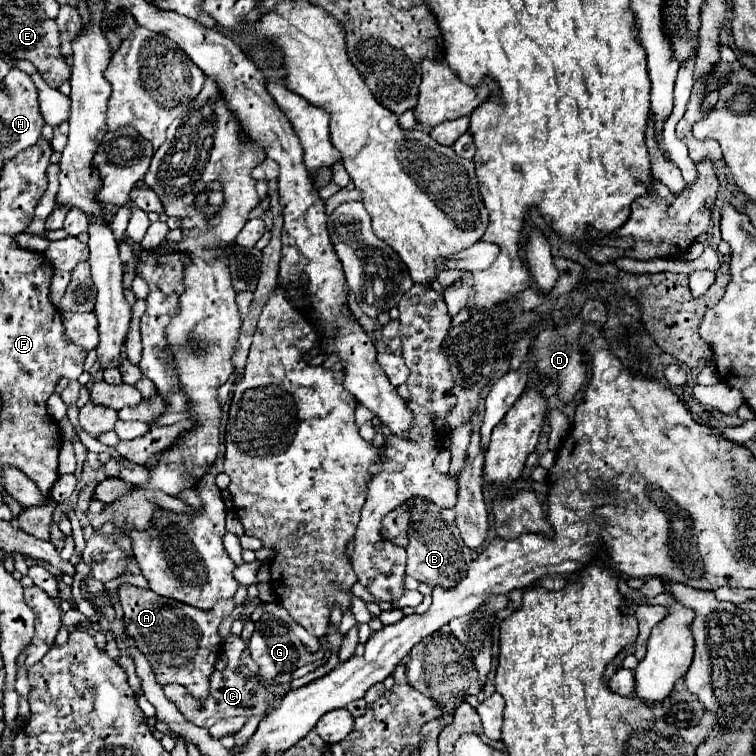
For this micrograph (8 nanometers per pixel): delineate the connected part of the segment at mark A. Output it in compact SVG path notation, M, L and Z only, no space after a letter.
M123 585L119 589L119 597L125 611L125 631L131 635L131 639L135 639L139 651L149 659L157 683L161 687L179 683L187 687L193 697L205 699L209 691L209 675L215 669L221 649L217 629L223 617L235 609L235 603L217 601L211 611L201 611L177 601L165 605L165 597L155 595L151 589L139 589L131 585Z

